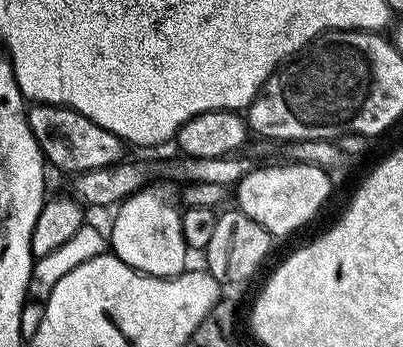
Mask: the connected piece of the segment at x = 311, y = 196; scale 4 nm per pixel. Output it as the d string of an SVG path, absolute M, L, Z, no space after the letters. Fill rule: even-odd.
M290 162L286 166L259 165L248 176L238 181L237 209L244 212L256 224L260 224L271 236L290 234L310 222L318 214L318 209L330 198L330 178L327 171L303 162Z

